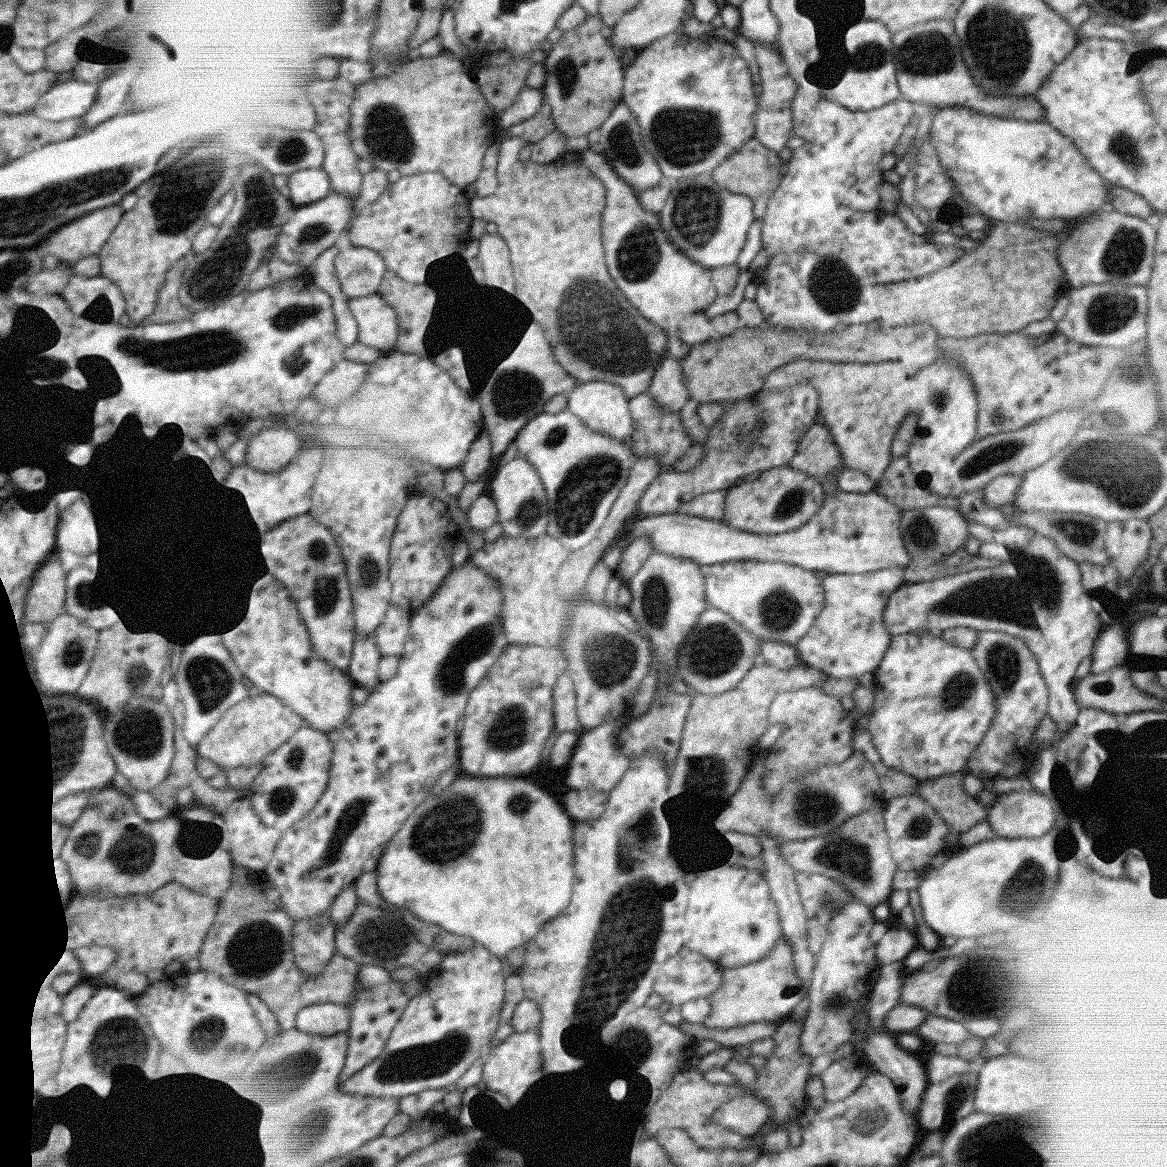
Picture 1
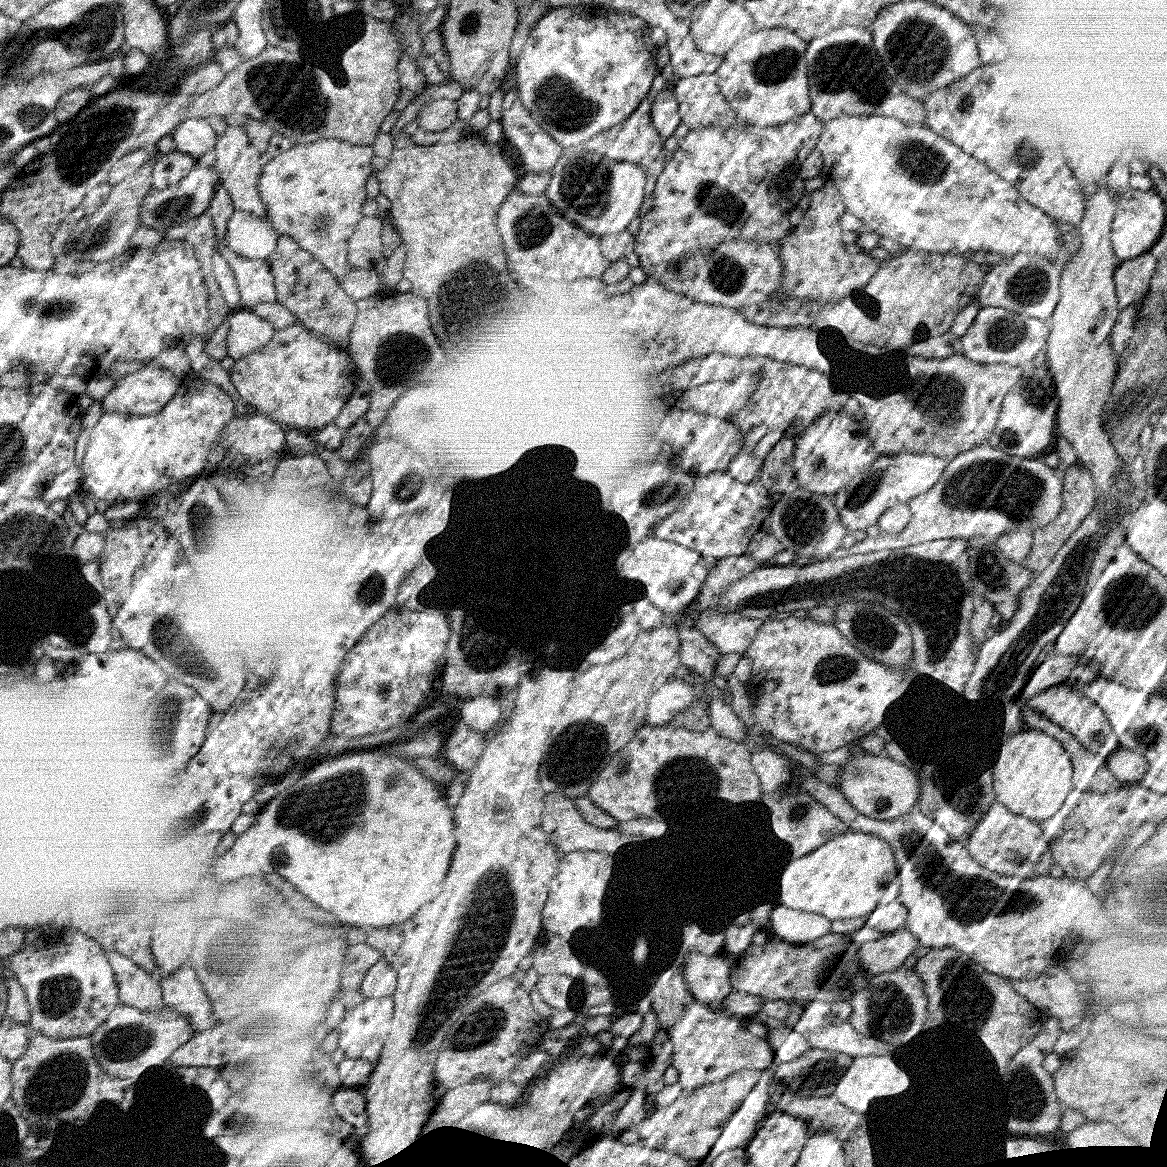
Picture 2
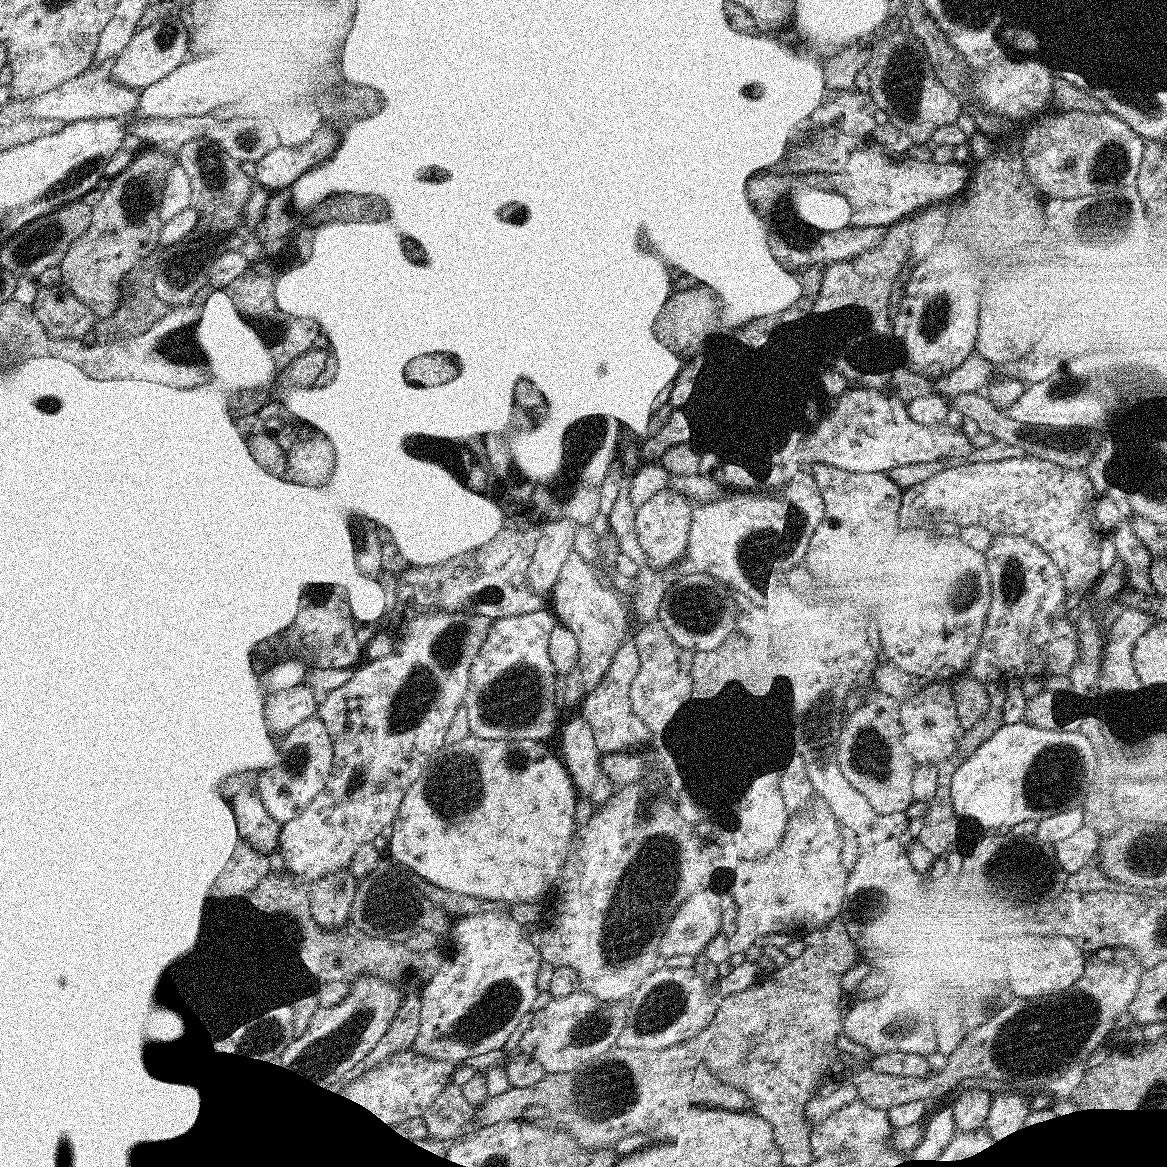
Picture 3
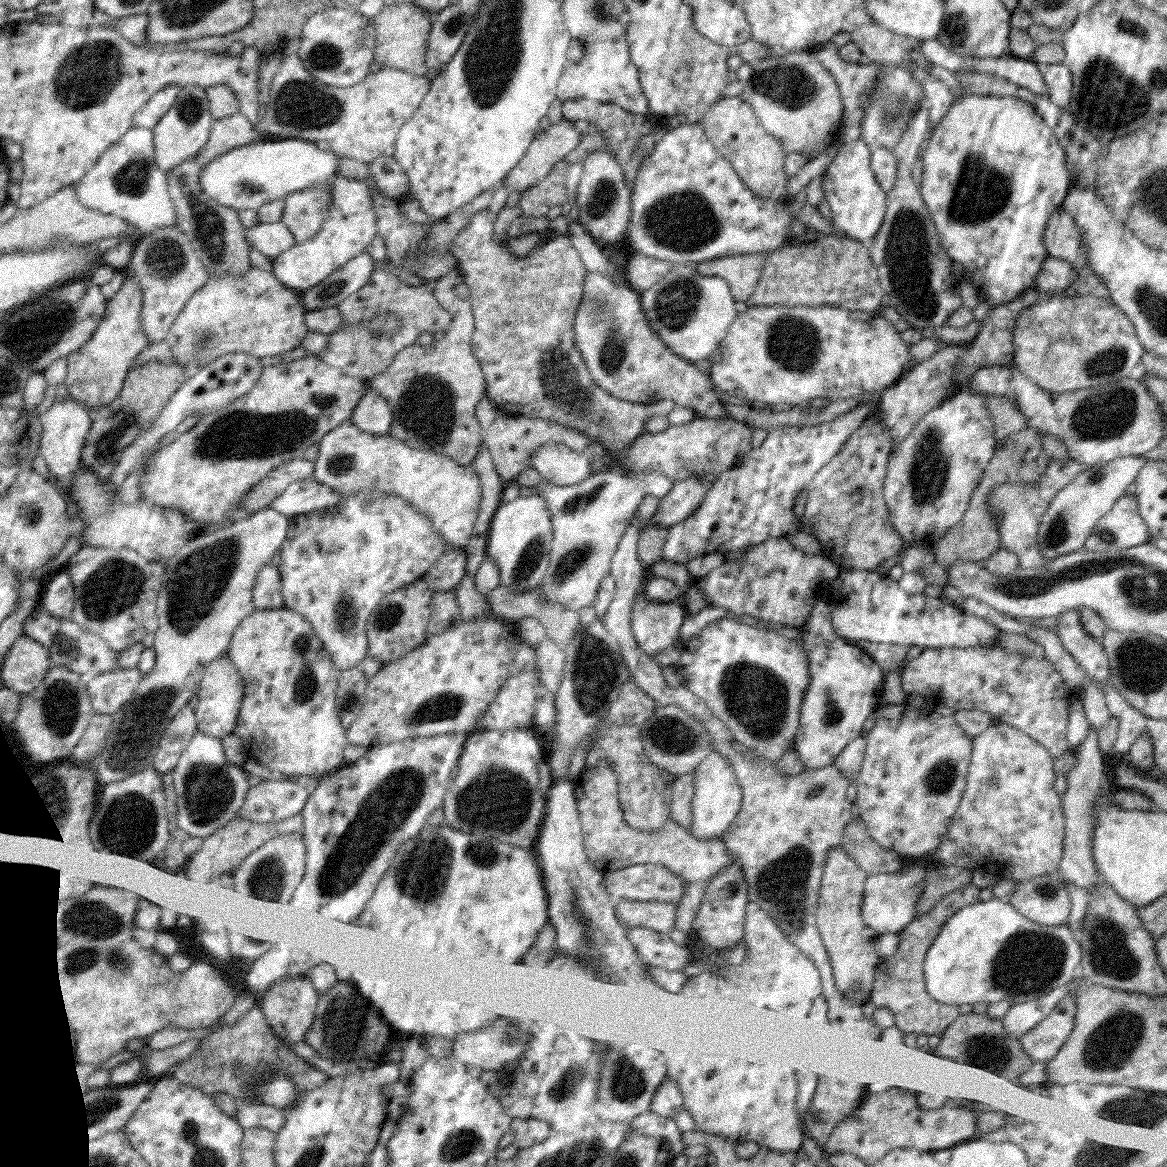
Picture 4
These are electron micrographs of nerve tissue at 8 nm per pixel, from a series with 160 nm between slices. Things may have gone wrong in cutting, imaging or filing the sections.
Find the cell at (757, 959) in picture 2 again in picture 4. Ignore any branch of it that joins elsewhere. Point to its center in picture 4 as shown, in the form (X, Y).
(978, 1046)

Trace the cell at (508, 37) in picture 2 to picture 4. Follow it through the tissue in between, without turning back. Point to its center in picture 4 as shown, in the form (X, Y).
(538, 201)

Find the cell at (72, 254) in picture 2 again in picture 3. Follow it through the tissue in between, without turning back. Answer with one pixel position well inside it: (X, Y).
(221, 190)

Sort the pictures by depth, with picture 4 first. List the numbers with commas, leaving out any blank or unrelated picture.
4, 3, 1, 2

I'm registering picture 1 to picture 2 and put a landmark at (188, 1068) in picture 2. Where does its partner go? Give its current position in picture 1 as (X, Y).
(328, 1111)

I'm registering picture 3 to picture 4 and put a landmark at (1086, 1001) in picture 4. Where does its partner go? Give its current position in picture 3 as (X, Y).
(1125, 808)

